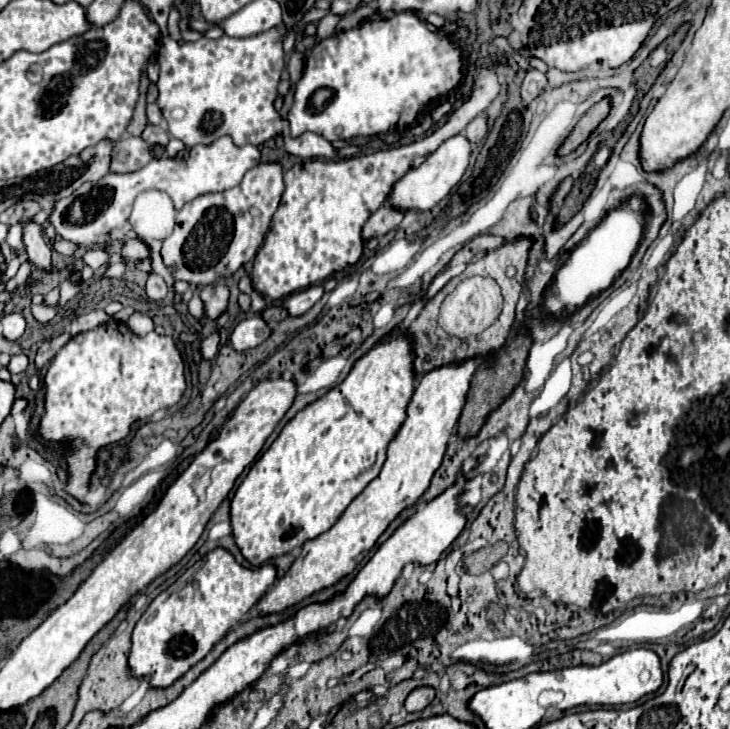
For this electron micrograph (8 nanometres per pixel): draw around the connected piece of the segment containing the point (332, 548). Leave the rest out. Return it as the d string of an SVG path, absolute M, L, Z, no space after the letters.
M470 359L458 365L444 365L426 373L418 381L416 391L406 407L406 419L388 445L388 459L380 475L370 481L370 485L348 505L348 509L334 523L334 527L302 547L302 555L294 559L286 575L278 579L274 587L254 605L252 615L282 613L284 609L298 605L306 597L328 589L346 575L350 575L376 545L378 537L388 529L388 525L406 507L412 507L422 497L422 493L430 485L432 475L442 465L448 439L456 431L466 391L476 373L476 363L476 359Z

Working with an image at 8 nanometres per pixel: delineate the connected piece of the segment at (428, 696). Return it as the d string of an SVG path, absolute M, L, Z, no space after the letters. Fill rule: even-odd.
M416 687L414 691L410 691L410 695L406 697L406 711L422 711L426 705L430 705L430 701L434 699L434 689L432 687Z

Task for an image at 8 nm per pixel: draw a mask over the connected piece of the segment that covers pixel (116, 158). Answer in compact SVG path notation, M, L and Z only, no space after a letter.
M124 135L114 143L110 171L112 173L132 173L142 169L152 161L150 145L142 137Z

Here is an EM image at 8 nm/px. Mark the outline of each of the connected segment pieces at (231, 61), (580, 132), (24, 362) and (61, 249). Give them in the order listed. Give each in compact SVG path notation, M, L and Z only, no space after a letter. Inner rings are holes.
M284 27L258 33L252 37L236 39L222 35L220 39L208 39L202 37L194 43L184 43L178 45L174 39L168 35L162 37L162 45L158 49L158 65L160 65L160 79L158 79L158 107L162 109L166 129L170 131L172 137L184 141L186 147L194 147L198 143L210 143L218 137L230 135L236 145L260 145L266 139L282 133L286 141L286 151L302 157L302 159L336 159L338 149L322 135L318 133L304 133L302 137L292 139L288 135L288 123L280 119L280 115L274 109L274 99L276 99L276 87L280 81L280 73L284 67L284 51L282 51L282 37L284 37Z
M604 99L604 101L600 101L600 103L596 103L594 107L590 107L590 111L578 121L578 125L576 125L576 129L572 131L572 135L566 139L566 143L560 147L560 155L566 155L566 153L572 153L596 127L598 127L598 123L608 115L608 111L610 111L610 105L608 105L608 99Z
M24 353L14 355L10 359L10 363L8 363L8 369L10 369L10 373L22 373L22 371L26 371L28 369L28 357Z
M59 236L53 243L53 247L57 252L67 256L73 256L74 252L78 249L76 244L66 241Z

